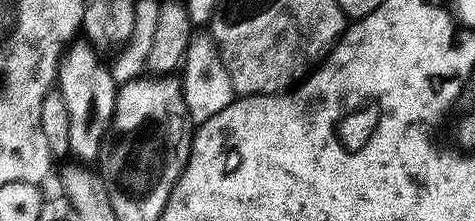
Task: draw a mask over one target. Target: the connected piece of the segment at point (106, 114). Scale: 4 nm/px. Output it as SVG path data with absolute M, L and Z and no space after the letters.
M77 39L70 44L61 59L61 66L57 69L56 84L63 95L63 103L67 103L67 116L71 118L69 152L74 158L77 156L81 163L93 160L96 162L102 156L117 102L118 82L114 81L112 72L106 66L105 69L101 66L99 60L101 59L97 51L88 41Z

